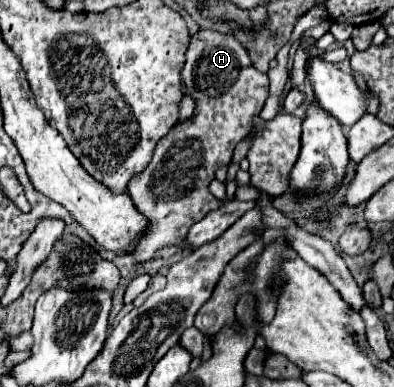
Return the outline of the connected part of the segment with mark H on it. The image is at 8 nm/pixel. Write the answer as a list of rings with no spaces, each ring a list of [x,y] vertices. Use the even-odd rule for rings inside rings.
[[[198,30],[190,38],[180,76],[182,92],[196,102],[194,114],[158,142],[152,162],[128,186],[134,206],[150,222],[132,250],[138,264],[152,260],[164,246],[182,246],[188,226],[220,206],[208,192],[208,184],[218,166],[230,164],[236,144],[246,138],[252,128],[252,116],[260,114],[268,96],[268,74],[252,68],[248,52],[234,36],[216,30]]]

